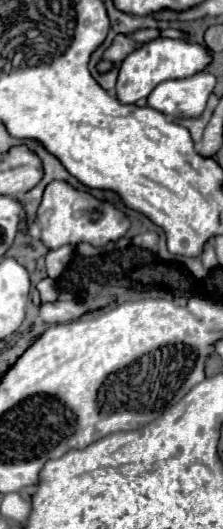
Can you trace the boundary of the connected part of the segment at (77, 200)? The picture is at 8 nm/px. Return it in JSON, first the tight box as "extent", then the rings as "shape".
{"extent":[36,180,130,250],"shape":[[[58,180],[46,186],[42,204],[38,208],[36,224],[42,230],[42,242],[52,250],[80,242],[88,242],[92,246],[106,246],[108,242],[116,242],[118,238],[122,238],[130,228],[130,220],[122,210],[114,208],[104,200],[98,200],[90,192],[80,192],[68,182]]]}

